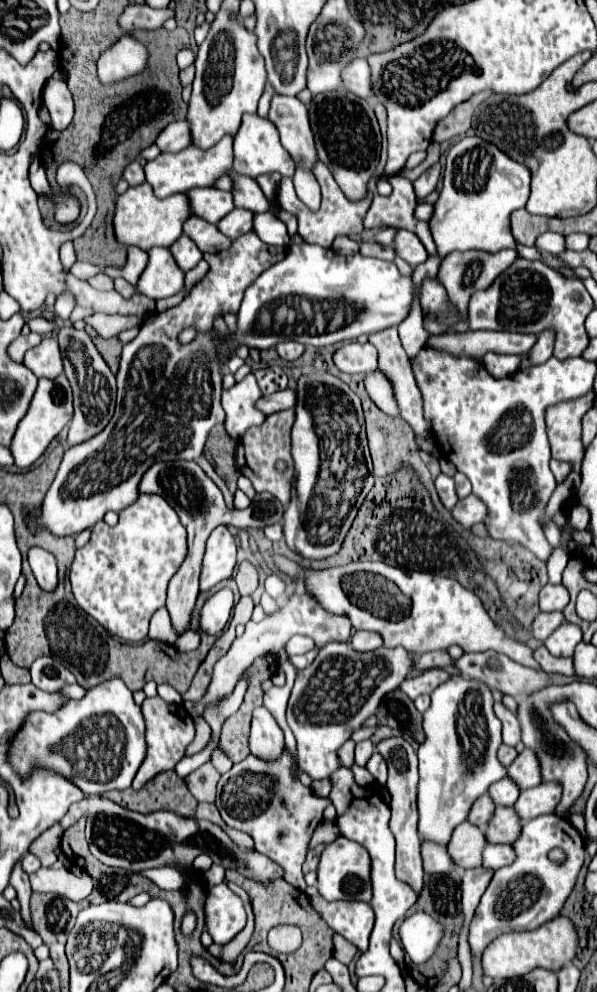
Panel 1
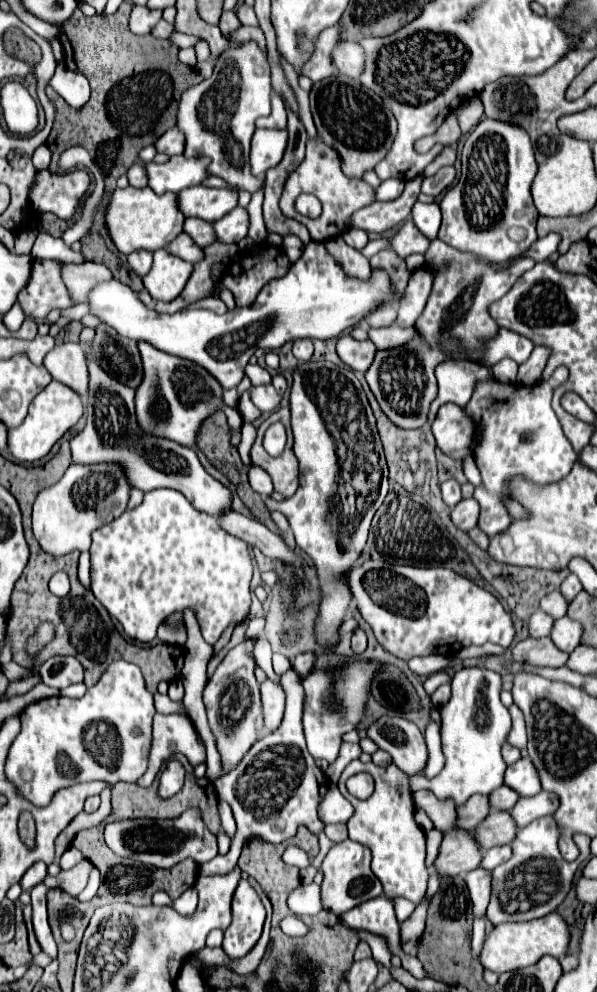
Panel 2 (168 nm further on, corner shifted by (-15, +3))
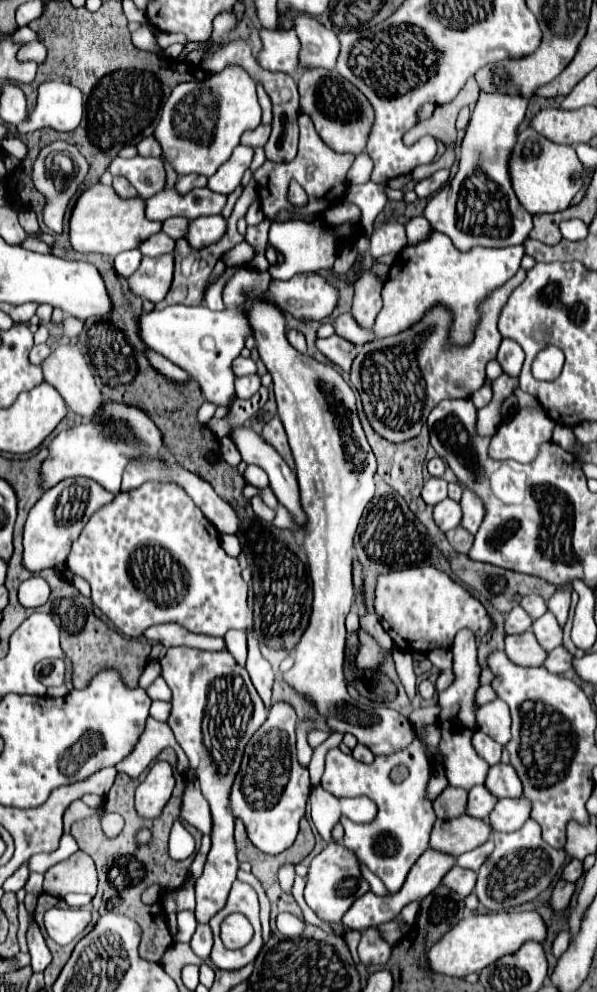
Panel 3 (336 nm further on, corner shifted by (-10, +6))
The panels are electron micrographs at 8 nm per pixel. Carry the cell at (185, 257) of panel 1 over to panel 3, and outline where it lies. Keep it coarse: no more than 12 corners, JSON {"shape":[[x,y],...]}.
{"shape":[[161,231],[139,245],[147,257],[171,253],[175,241]]}

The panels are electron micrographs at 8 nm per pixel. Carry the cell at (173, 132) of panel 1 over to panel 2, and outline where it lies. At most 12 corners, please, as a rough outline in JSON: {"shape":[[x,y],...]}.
{"shape":[[170,128],[156,148],[162,154],[184,154],[186,138],[180,128]]}

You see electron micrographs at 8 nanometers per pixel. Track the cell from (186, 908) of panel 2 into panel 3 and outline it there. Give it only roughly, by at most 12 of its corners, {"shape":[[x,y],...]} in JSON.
{"shape":[[191,911],[177,915],[175,943],[189,943],[195,931],[195,917]]}

